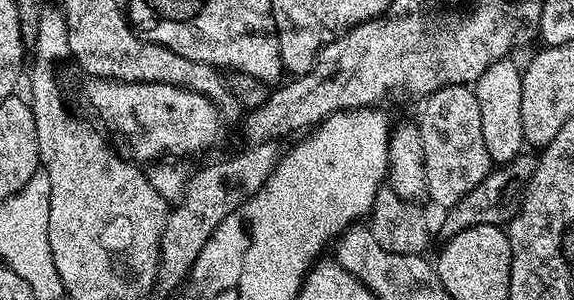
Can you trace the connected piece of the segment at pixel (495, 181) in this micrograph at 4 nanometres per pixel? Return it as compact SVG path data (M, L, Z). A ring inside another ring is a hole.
M524 151L507 164L492 168L491 172L485 175L485 179L481 179L481 183L477 183L477 187L473 187L473 191L469 191L469 195L457 199L457 203L453 203L453 207L445 210L439 229L437 225L438 236L440 233L440 238L446 239L469 227L481 227L482 225L506 227L521 207L523 193L535 170L536 160L534 152Z

